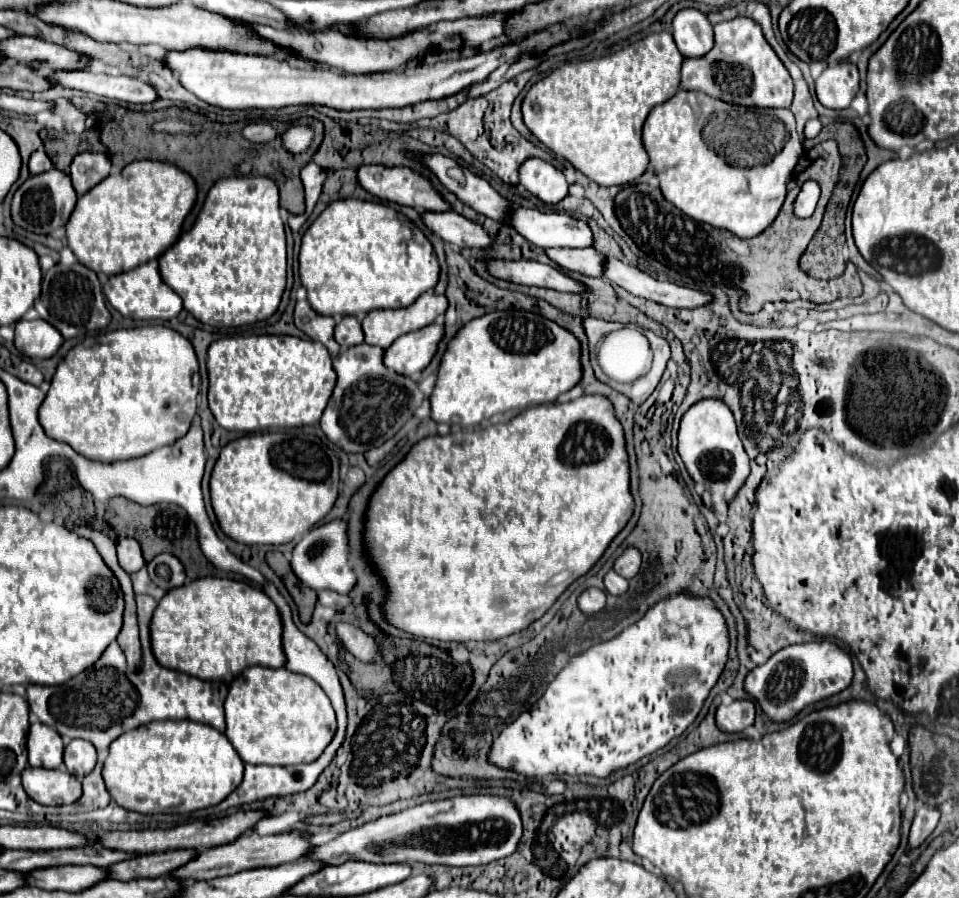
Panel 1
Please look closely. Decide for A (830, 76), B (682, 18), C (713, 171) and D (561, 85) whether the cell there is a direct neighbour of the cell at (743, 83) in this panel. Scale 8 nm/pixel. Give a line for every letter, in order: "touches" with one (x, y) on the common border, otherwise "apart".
A: apart
B: touches (709, 51)
C: touches (732, 103)
D: touches (680, 72)

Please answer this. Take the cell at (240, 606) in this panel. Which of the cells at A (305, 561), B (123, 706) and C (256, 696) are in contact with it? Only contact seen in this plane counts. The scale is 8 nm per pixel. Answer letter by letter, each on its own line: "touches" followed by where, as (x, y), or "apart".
A: apart
B: touches (183, 671)
C: touches (256, 665)

